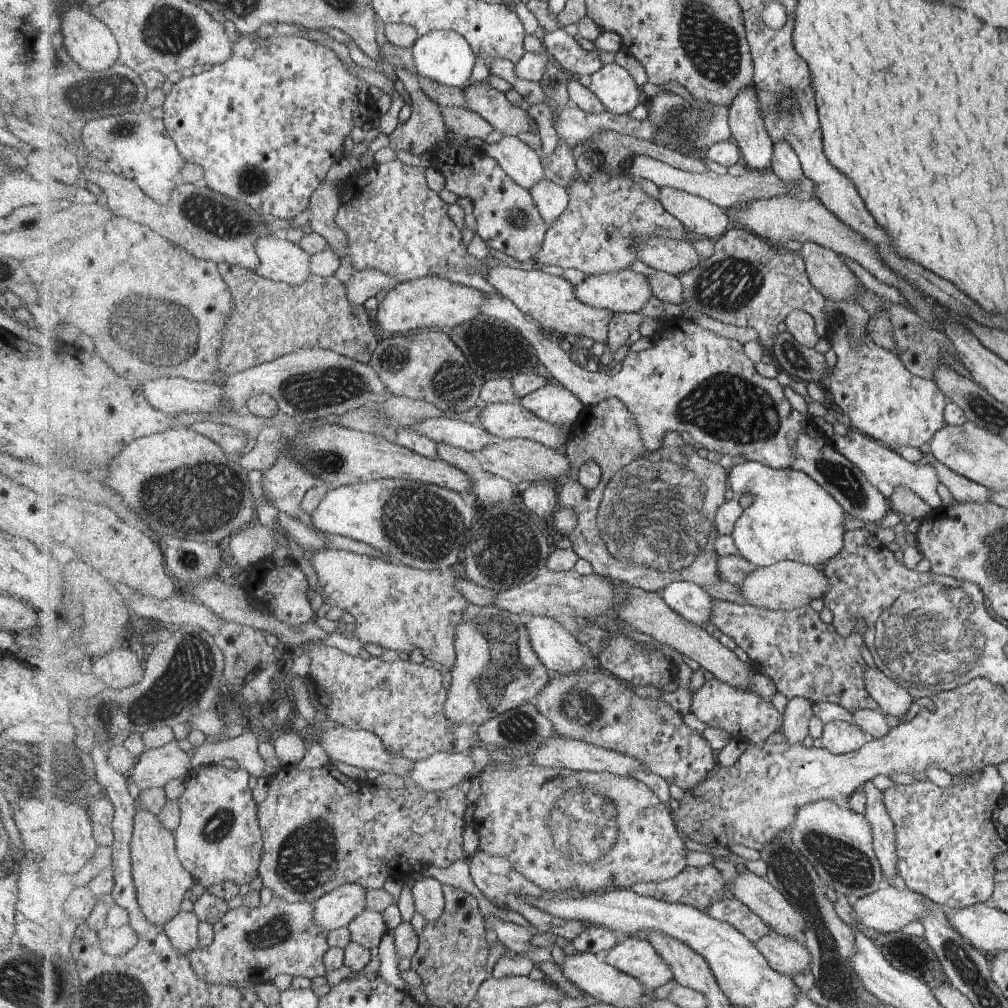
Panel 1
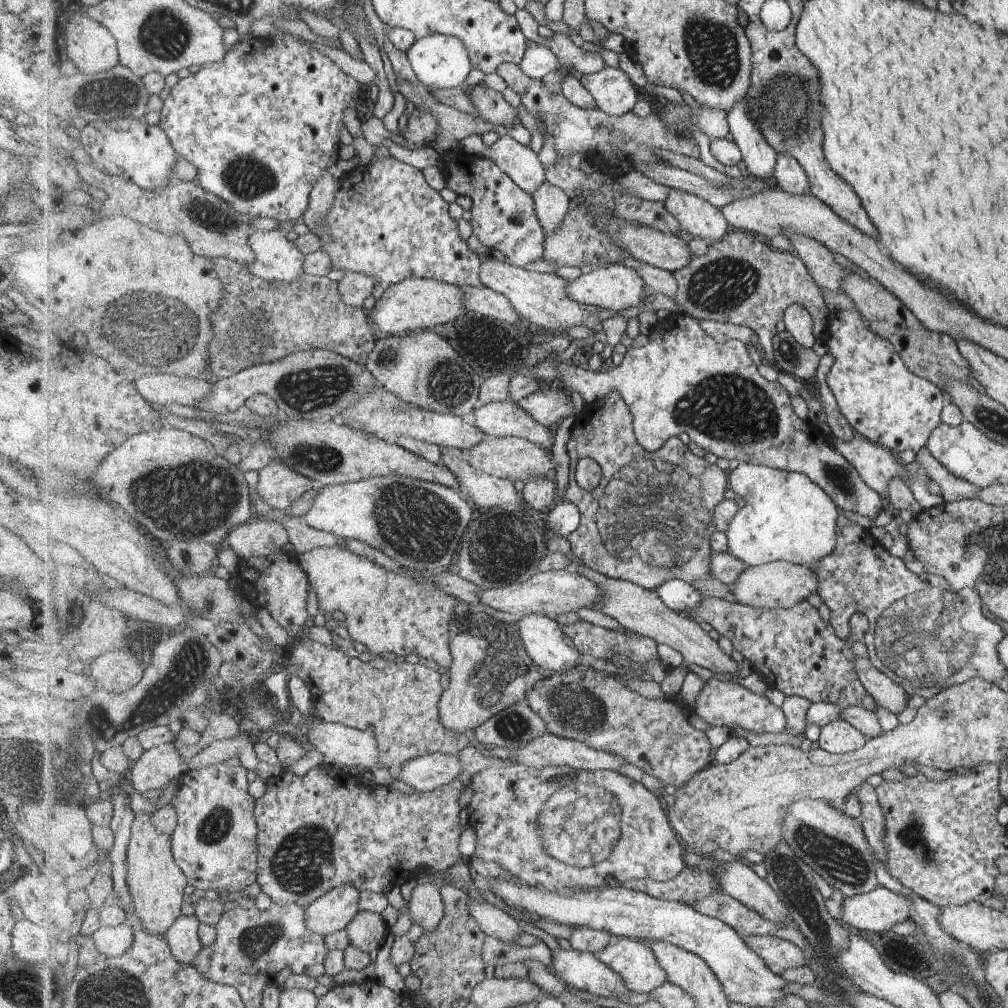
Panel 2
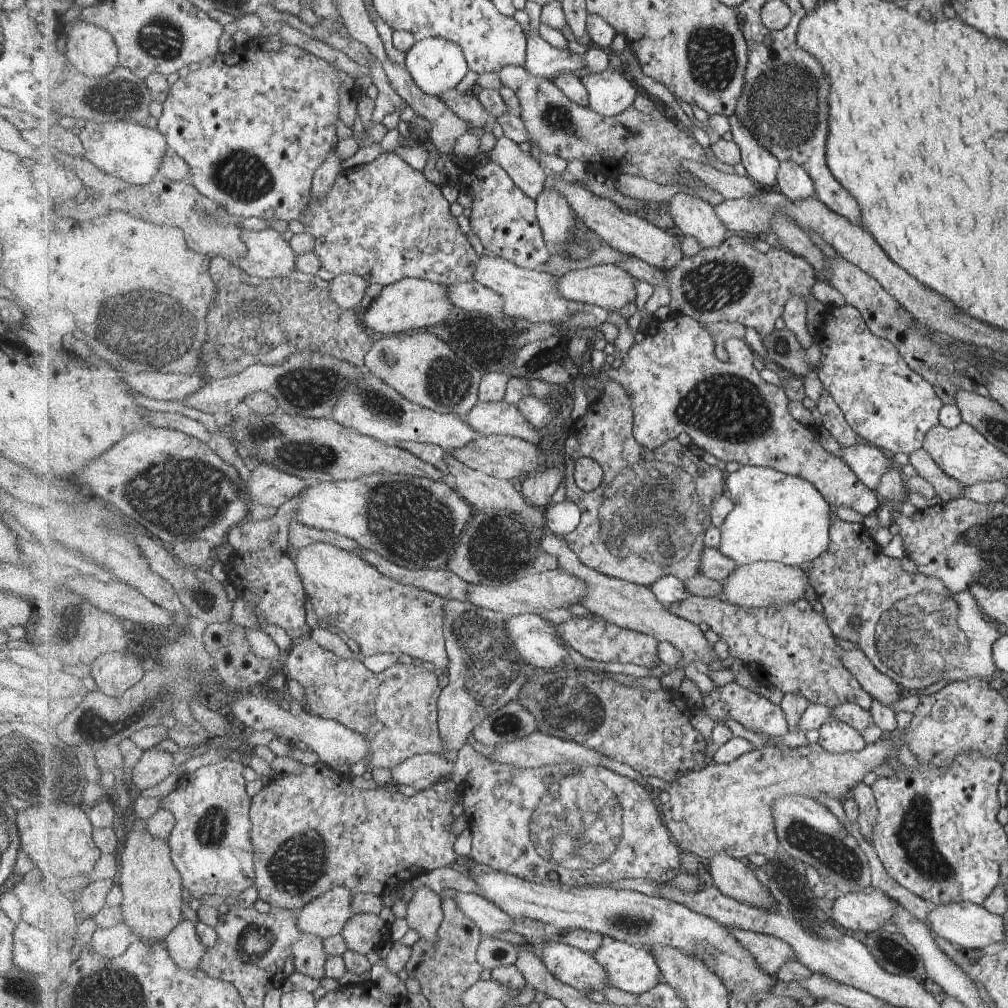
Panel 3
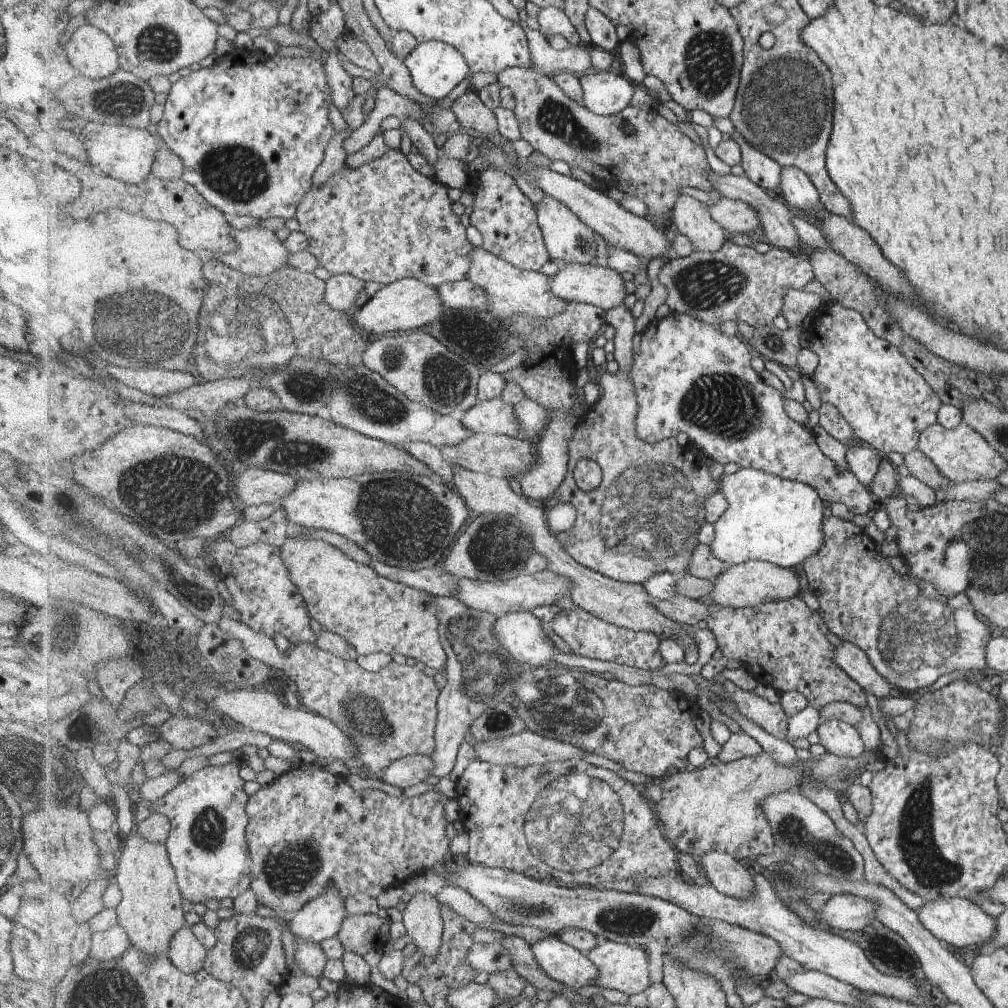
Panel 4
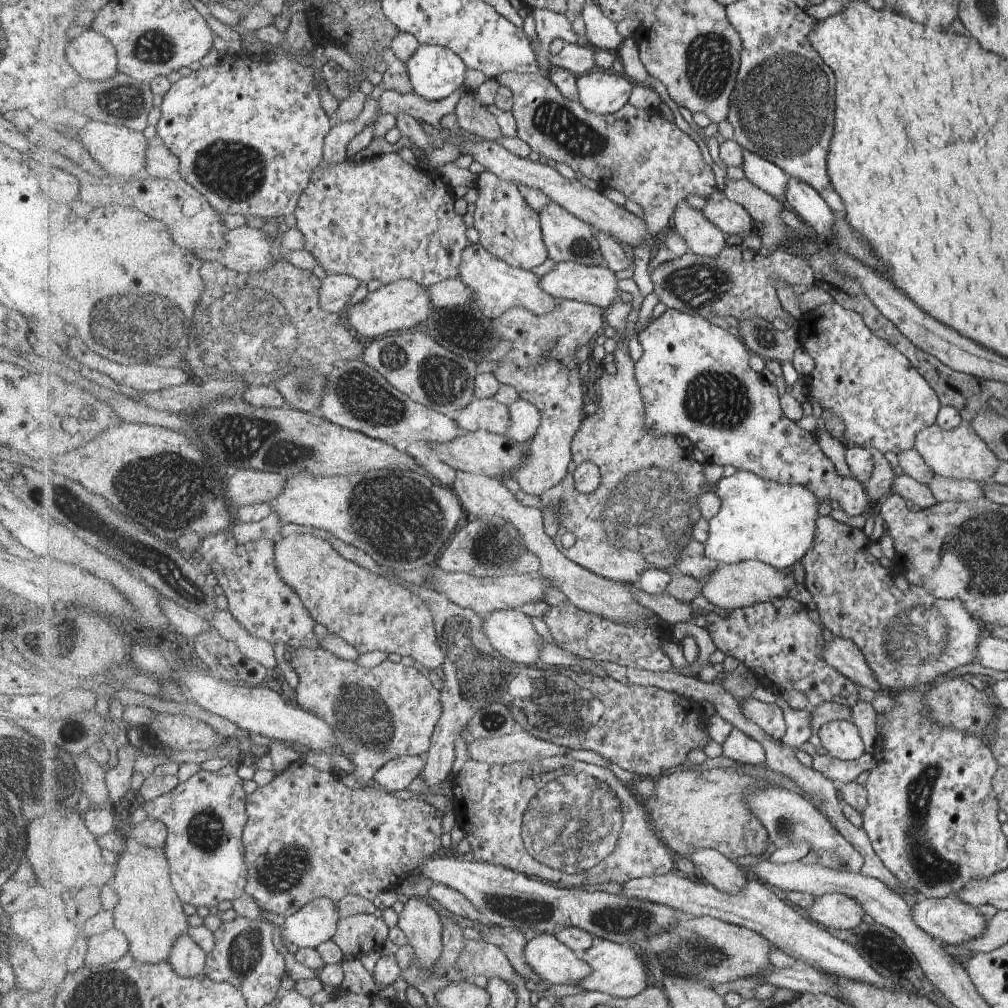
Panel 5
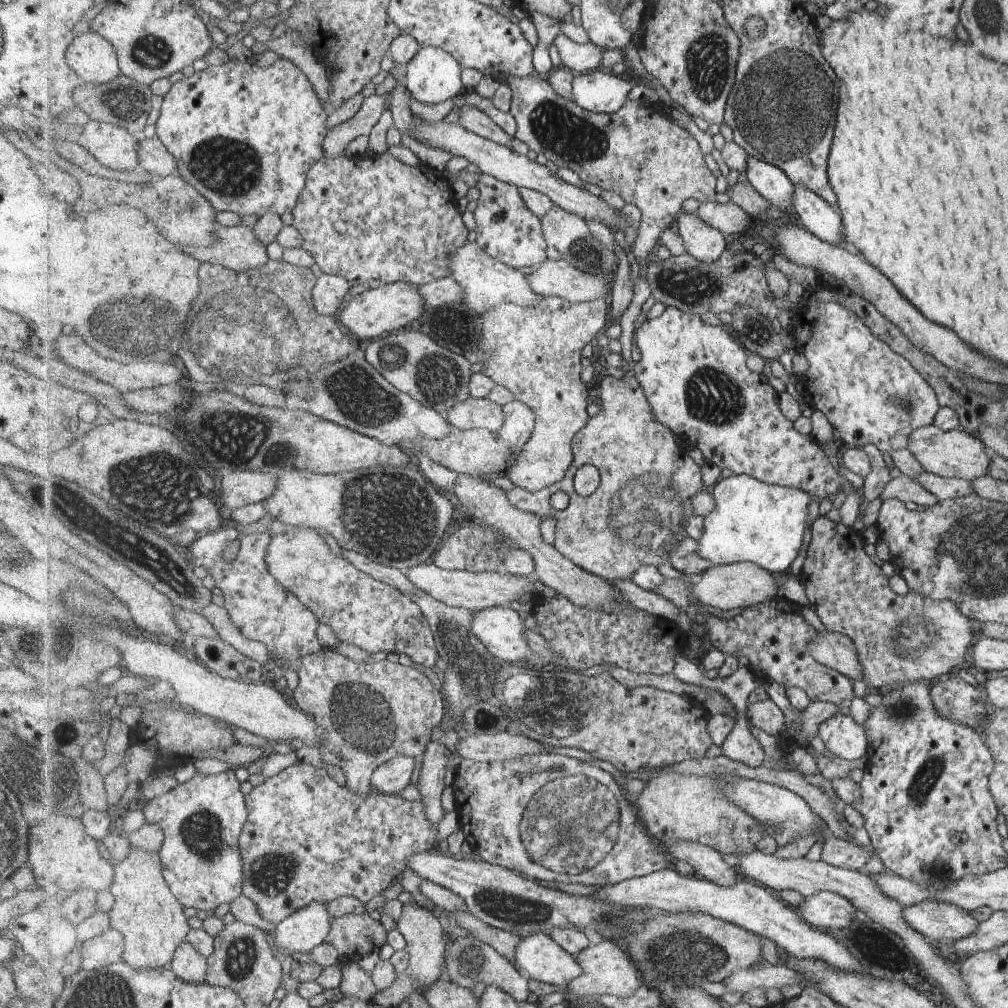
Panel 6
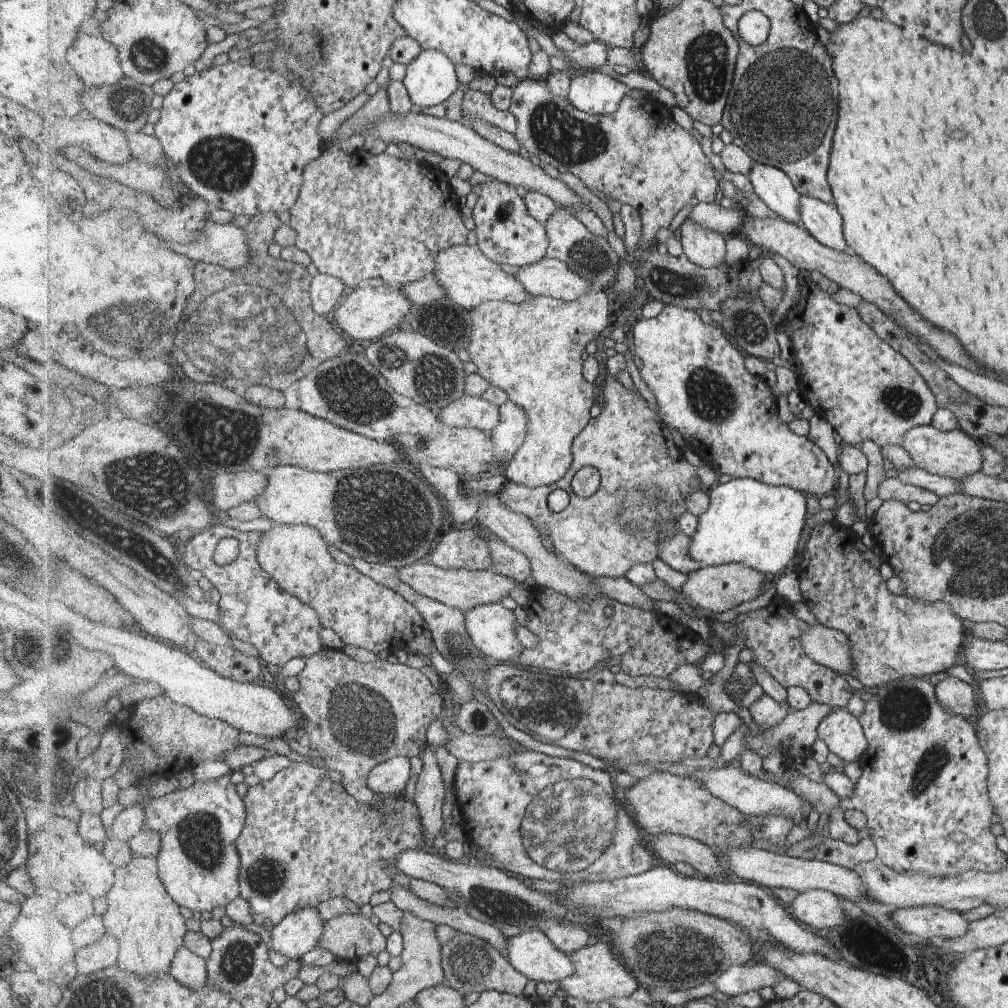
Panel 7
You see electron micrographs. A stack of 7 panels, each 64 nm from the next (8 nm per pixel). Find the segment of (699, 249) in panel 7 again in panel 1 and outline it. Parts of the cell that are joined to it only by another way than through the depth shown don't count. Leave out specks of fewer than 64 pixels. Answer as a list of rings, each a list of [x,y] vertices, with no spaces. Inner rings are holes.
[[[661,187],[659,198],[663,206],[681,220],[687,230],[699,236],[715,241],[729,231],[731,218],[727,210],[703,196],[673,187]]]

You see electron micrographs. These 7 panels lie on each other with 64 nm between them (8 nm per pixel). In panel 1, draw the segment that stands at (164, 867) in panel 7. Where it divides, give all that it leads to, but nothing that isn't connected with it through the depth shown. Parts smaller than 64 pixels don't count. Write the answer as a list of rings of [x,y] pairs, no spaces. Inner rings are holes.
[[[212,765],[193,769],[184,783],[180,804],[180,826],[175,832],[176,850],[195,885],[205,889],[223,882],[250,883],[259,876],[264,841],[257,805],[249,786],[249,771]]]

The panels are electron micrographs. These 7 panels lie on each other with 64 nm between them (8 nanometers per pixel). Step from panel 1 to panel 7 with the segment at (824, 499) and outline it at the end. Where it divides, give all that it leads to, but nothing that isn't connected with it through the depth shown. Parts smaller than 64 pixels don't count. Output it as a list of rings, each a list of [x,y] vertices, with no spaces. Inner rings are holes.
[[[751,477],[715,484],[709,493],[711,506],[698,516],[699,528],[691,539],[691,559],[708,566],[743,563],[770,577],[795,558],[809,512],[805,493]]]

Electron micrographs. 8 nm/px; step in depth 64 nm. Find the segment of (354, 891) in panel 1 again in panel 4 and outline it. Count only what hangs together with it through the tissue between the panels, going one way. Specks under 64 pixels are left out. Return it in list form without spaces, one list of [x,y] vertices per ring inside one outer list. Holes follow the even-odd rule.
[[[323,894],[309,901],[296,914],[289,916],[290,932],[297,938],[319,942],[338,936],[343,928],[347,912],[347,895]]]

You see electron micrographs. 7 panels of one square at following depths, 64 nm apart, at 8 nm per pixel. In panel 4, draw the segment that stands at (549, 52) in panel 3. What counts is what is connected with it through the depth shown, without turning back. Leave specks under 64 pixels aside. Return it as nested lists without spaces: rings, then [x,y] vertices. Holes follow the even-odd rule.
[[[527,23],[524,24],[524,29],[530,39],[534,71],[546,74],[552,79],[561,71],[570,71],[577,76],[593,71],[590,52],[585,50],[585,47],[573,48],[569,45],[565,50],[553,50],[540,30],[533,30]]]

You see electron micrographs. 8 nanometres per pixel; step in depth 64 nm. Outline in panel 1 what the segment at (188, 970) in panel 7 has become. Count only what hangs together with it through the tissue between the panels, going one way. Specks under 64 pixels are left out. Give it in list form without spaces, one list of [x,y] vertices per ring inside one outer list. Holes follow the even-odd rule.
[[[180,911],[164,928],[167,937],[171,940],[174,948],[181,955],[189,956],[200,944],[200,922],[199,916],[191,912]]]

